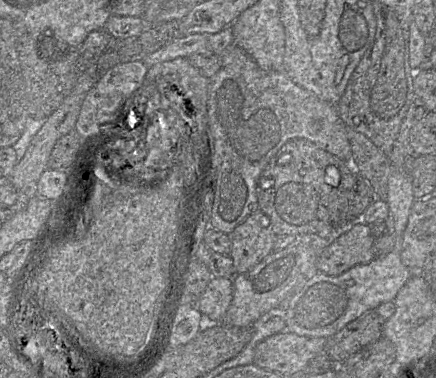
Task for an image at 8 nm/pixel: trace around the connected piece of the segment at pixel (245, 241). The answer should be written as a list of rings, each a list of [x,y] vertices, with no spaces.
[[[260,210],[237,225],[229,236],[229,256],[232,258],[235,274],[248,271],[272,253],[278,237],[271,228],[269,218]]]

